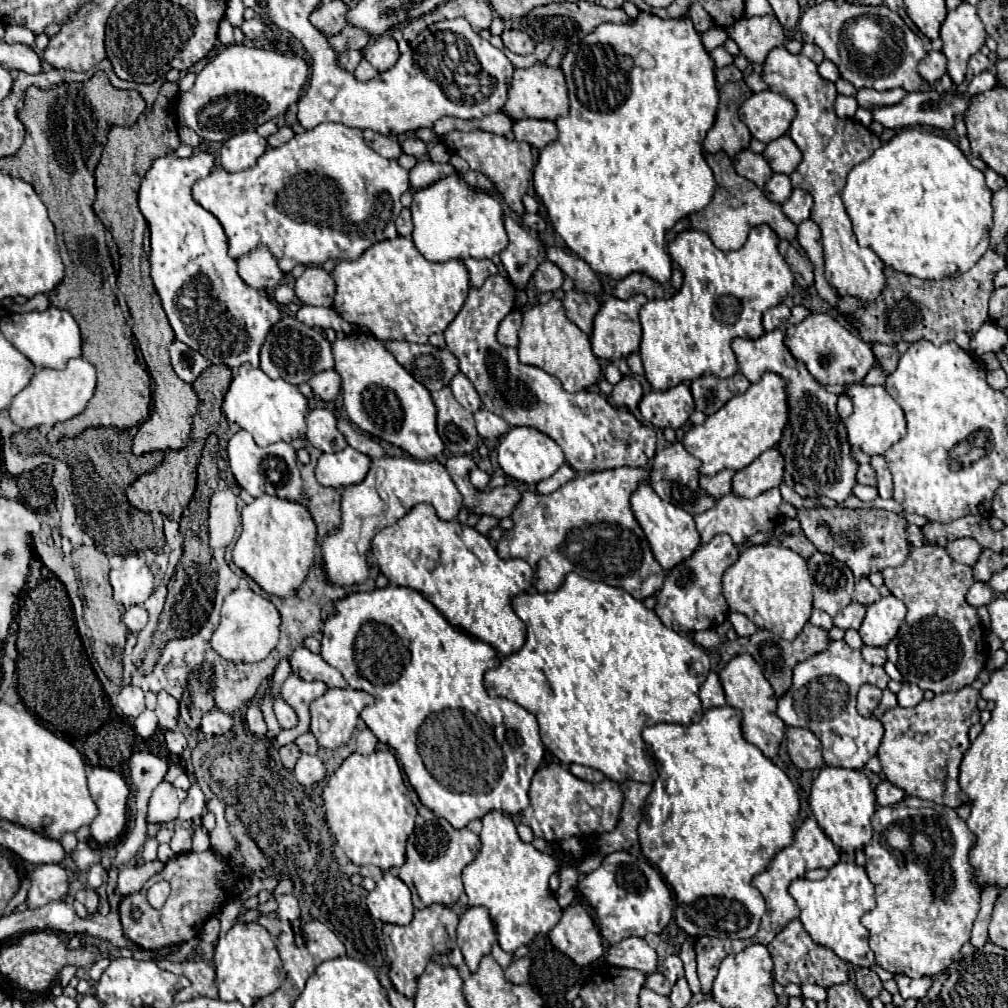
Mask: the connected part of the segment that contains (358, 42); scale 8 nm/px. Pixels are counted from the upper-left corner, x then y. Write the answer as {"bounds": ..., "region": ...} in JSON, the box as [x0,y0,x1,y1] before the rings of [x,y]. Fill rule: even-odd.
{"bounds":[322,26,370,54],"region":[[[346,26],[340,34],[334,34],[334,36],[322,32],[322,36],[328,40],[328,44],[332,46],[332,50],[336,54],[342,54],[346,50],[362,50],[368,44],[368,40],[370,40],[364,30],[352,28],[352,26]]]}

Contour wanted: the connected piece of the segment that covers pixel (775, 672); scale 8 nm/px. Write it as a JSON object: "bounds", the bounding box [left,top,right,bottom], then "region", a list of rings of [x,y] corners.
{"bounds":[720,622,830,698],"region":[[[808,622],[808,624],[804,626],[802,634],[798,634],[796,640],[792,640],[792,642],[782,640],[782,638],[778,638],[776,634],[772,634],[772,632],[768,632],[768,630],[758,630],[758,632],[756,632],[754,636],[750,636],[750,638],[738,638],[736,642],[726,642],[726,644],[722,644],[720,654],[722,654],[722,658],[724,658],[726,662],[728,662],[732,656],[742,654],[742,652],[748,652],[750,656],[754,656],[754,660],[760,664],[766,680],[772,684],[776,698],[782,698],[782,696],[790,690],[794,666],[800,664],[802,660],[808,660],[810,656],[814,656],[814,654],[818,654],[818,652],[824,652],[824,650],[828,648],[828,644],[830,644],[828,632],[822,630],[822,628],[816,628],[816,626],[812,626],[812,624]]]}

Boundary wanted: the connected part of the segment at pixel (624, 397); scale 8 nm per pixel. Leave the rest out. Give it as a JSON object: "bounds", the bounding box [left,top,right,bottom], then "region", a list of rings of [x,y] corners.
{"bounds":[612,376,642,412],"region":[[[624,376],[612,390],[612,402],[616,406],[626,406],[630,412],[636,412],[640,400],[642,400],[642,386],[634,376]]]}

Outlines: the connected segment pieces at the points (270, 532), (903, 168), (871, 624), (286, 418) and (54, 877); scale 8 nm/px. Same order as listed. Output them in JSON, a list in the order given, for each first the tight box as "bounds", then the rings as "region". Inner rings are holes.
[{"bounds":[232,494,316,598],"region":[[[264,494],[242,508],[242,532],[234,544],[232,558],[266,592],[282,598],[292,596],[314,564],[314,550],[316,524],[304,504]]]},{"bounds":[842,127,992,278],"region":[[[920,127],[900,130],[868,160],[854,166],[848,174],[842,202],[852,220],[858,244],[872,248],[886,266],[892,266],[894,270],[916,278],[954,278],[970,270],[990,246],[992,204],[984,174],[974,168],[962,154],[962,150],[948,138]]]},{"bounds":[858,596,906,646],"region":[[[896,596],[880,598],[870,604],[866,610],[866,618],[858,630],[860,638],[866,646],[886,646],[896,634],[906,616],[906,606]]]},{"bounds":[222,364,308,446],"region":[[[242,364],[240,368],[234,370],[230,390],[224,396],[222,412],[226,414],[228,422],[236,422],[240,428],[250,432],[258,446],[270,446],[280,440],[292,442],[304,436],[308,398],[300,394],[298,386],[292,386],[282,378],[272,380],[260,368]]]},{"bounds":[28,864,68,908],"region":[[[42,864],[38,866],[32,874],[30,874],[30,890],[28,890],[28,908],[38,908],[38,906],[44,906],[48,902],[54,902],[54,900],[62,900],[68,892],[68,876],[66,876],[66,870],[60,866],[60,864]]]}]

